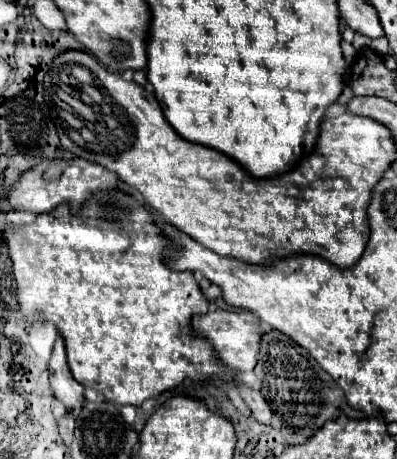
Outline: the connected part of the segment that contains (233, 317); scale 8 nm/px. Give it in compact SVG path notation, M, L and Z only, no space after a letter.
M212 310L208 314L202 316L194 316L192 318L192 328L206 336L218 350L220 360L224 360L224 364L230 370L242 370L242 372L250 372L254 370L256 362L258 362L258 346L260 346L260 338L264 334L264 328L260 326L260 320L250 314L250 312L230 312L230 310Z

